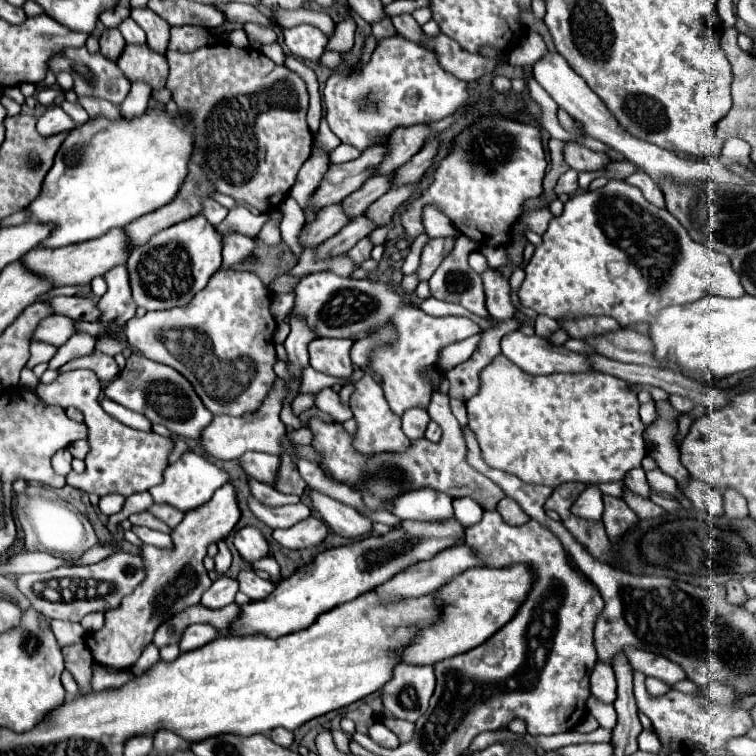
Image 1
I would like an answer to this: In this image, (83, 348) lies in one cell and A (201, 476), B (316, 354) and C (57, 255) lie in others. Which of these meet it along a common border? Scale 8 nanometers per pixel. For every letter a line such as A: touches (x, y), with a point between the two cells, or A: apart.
A: apart
B: apart
C: apart

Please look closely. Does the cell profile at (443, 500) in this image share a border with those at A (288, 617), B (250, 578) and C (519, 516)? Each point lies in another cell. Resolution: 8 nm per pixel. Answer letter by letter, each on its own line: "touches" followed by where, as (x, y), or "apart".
A: touches (427, 521)
B: apart
C: apart

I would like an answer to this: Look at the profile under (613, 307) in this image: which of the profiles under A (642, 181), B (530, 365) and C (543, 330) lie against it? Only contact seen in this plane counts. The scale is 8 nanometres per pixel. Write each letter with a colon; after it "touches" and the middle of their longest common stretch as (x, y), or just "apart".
A: touches (644, 195)
B: apart
C: touches (549, 317)

